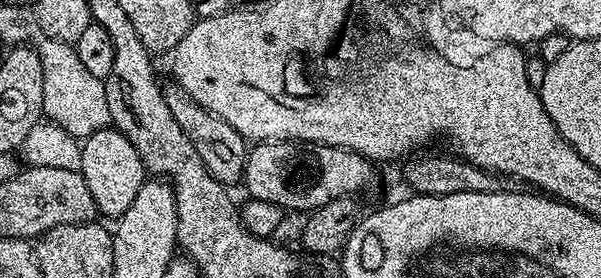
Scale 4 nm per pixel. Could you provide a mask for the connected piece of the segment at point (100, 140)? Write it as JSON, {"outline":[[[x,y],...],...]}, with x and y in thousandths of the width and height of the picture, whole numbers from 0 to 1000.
{"outline":[[[188,453],[161,468],[136,507],[131,622],[141,640],[141,669],[148,669],[148,698],[155,698],[160,752],[185,784],[195,784],[215,755],[241,644],[241,608],[221,511],[215,511],[215,496]]]}

